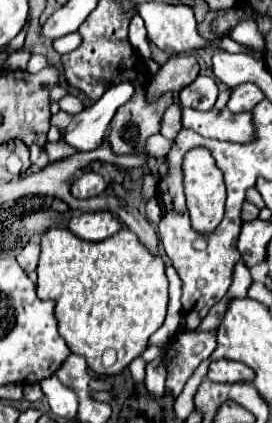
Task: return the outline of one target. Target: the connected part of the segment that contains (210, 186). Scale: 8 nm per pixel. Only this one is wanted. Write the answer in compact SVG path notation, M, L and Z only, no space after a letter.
M205 147L189 149L183 155L183 187L185 187L185 197L187 197L193 229L201 233L211 233L221 223L221 217L223 217L225 183L223 183L223 173L219 171L217 165L213 165L211 153Z

